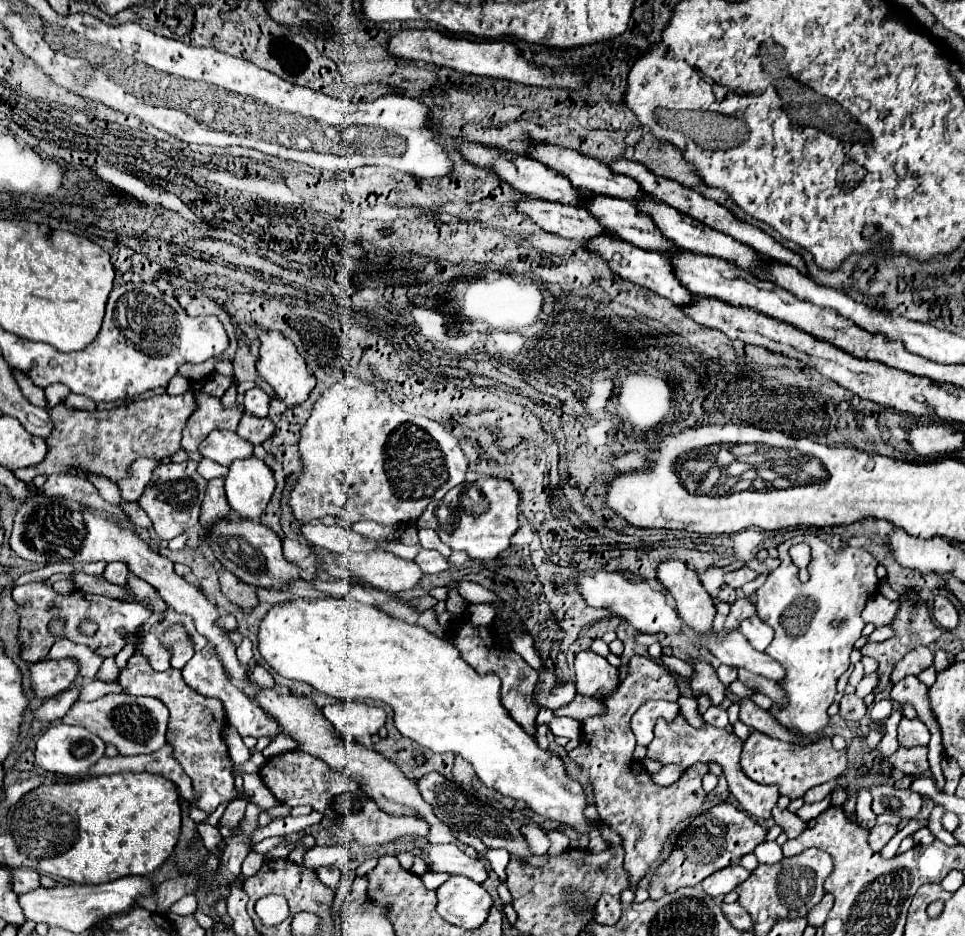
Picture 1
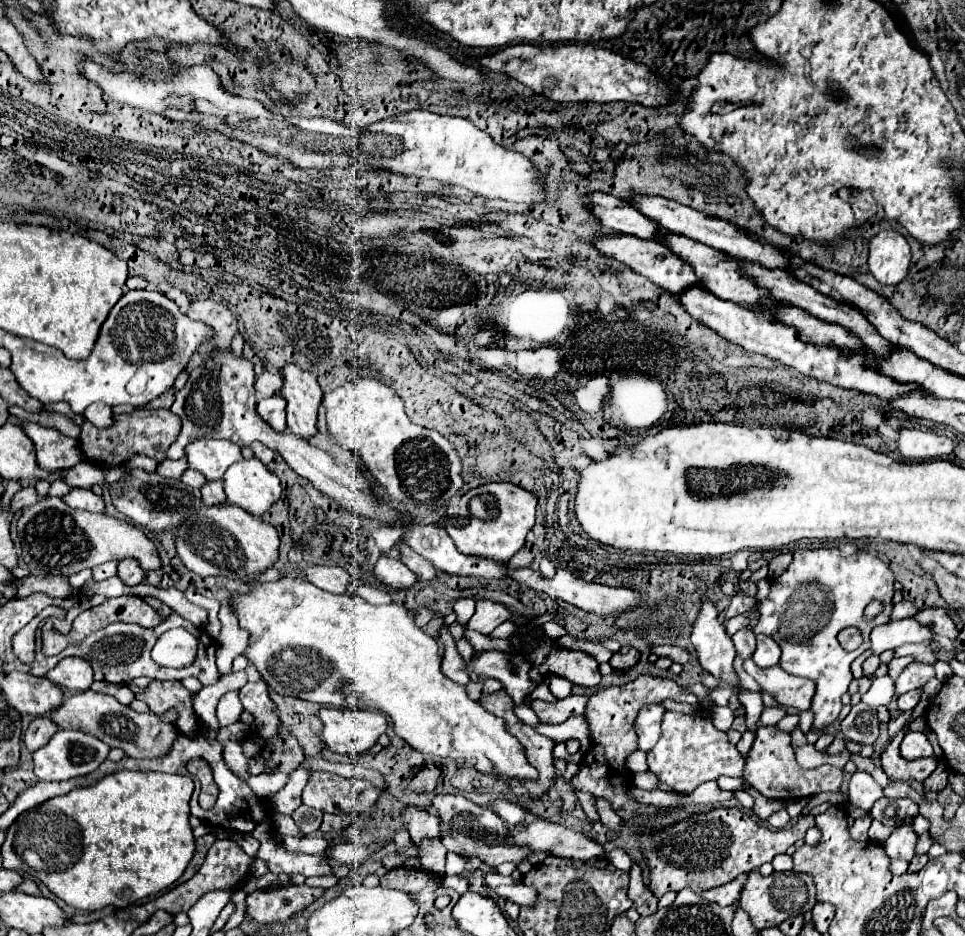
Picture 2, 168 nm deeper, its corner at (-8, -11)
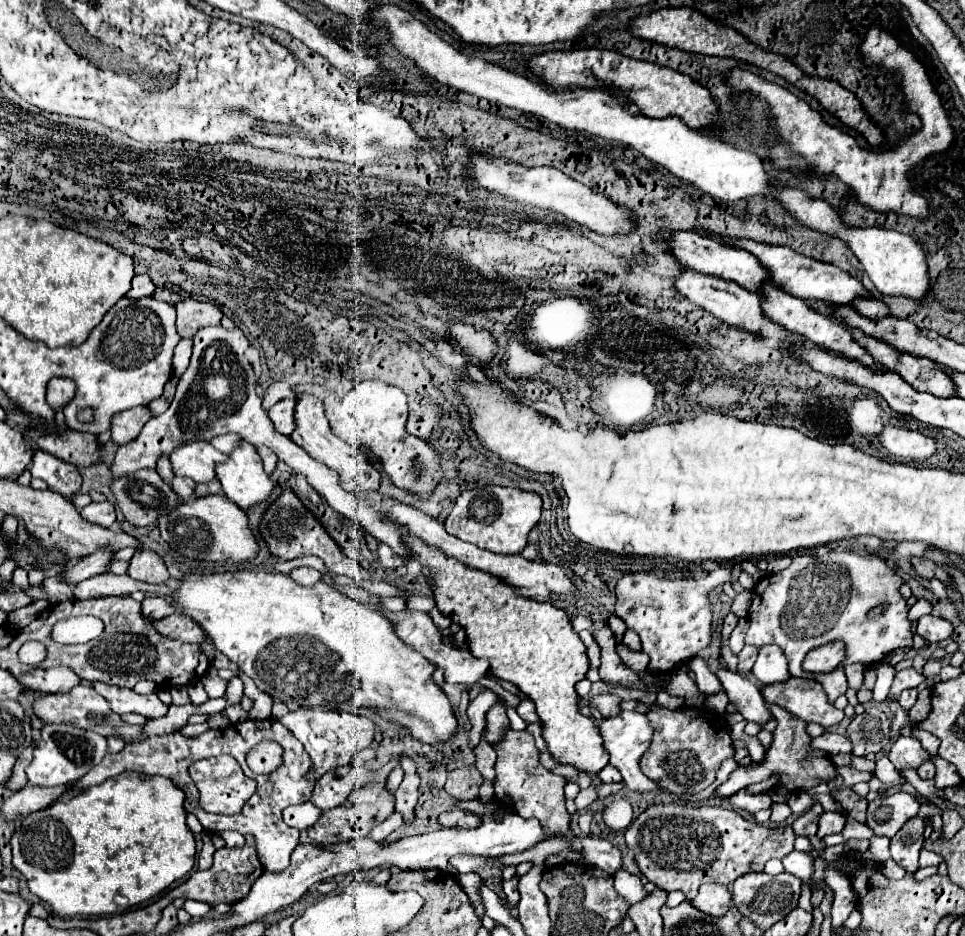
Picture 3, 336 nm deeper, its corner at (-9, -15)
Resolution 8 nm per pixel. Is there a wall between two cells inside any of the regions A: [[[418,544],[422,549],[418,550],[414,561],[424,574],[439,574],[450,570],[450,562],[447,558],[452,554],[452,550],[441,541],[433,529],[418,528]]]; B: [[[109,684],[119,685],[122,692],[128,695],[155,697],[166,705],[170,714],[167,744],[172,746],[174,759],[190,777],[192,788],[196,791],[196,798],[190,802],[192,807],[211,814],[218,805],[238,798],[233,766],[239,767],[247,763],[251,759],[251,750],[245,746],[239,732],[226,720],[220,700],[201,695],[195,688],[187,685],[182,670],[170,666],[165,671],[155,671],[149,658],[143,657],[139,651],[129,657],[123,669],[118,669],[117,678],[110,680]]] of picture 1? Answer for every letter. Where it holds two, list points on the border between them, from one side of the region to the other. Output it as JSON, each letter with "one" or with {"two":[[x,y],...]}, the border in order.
{"A":{"two":[[422,548],[434,549],[447,557]]},"B":{"two":[[230,724],[223,731],[223,737],[227,745],[229,758],[234,764]]}}

